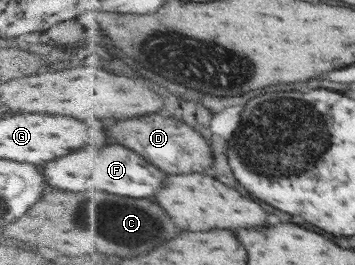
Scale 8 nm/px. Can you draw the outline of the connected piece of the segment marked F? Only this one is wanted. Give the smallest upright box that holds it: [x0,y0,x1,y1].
[42,144,164,198]

